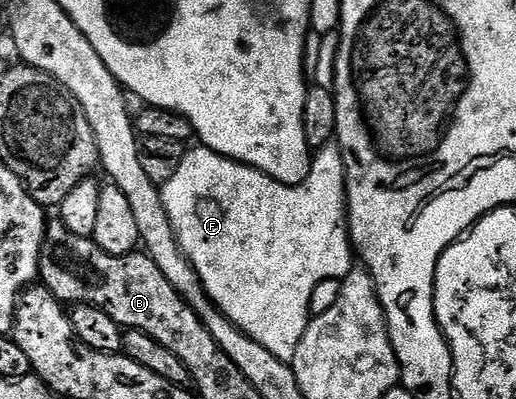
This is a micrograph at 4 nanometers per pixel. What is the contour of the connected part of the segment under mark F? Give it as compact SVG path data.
M333 142L319 149L313 155L312 169L301 184L283 184L274 178L270 178L265 172L260 172L257 168L251 168L249 164L239 164L237 160L226 158L214 150L203 146L189 147L182 158L182 166L178 166L178 174L170 178L170 182L162 185L160 193L166 206L166 214L170 214L170 222L176 231L176 237L180 243L180 248L188 256L188 261L194 266L201 284L208 291L208 296L216 303L217 309L230 322L234 322L254 342L266 346L270 354L274 354L279 360L291 362L294 354L298 350L298 342L308 329L310 313L310 298L314 294L314 286L318 282L326 282L343 278L348 275L348 271L354 267L354 249L352 239L348 236L348 191L346 190L346 170L344 169L344 154L340 151L340 145Z

